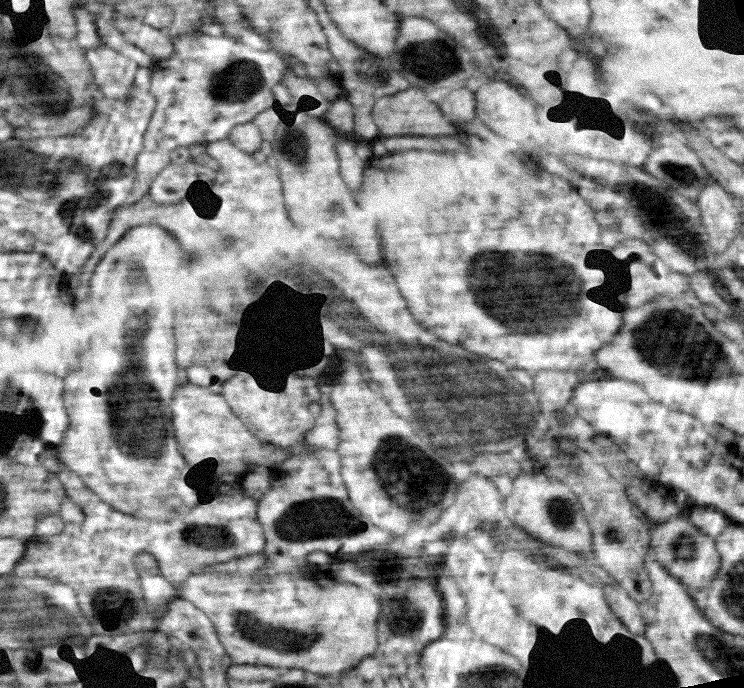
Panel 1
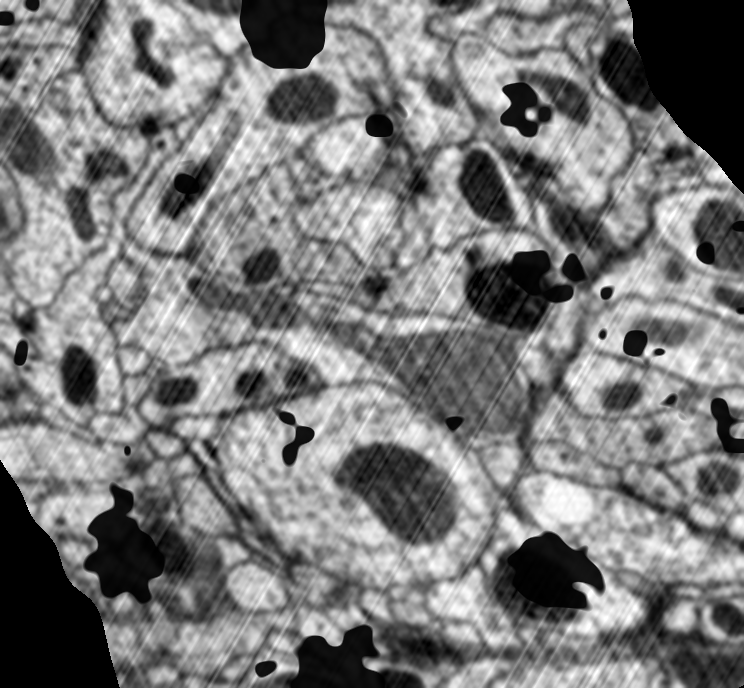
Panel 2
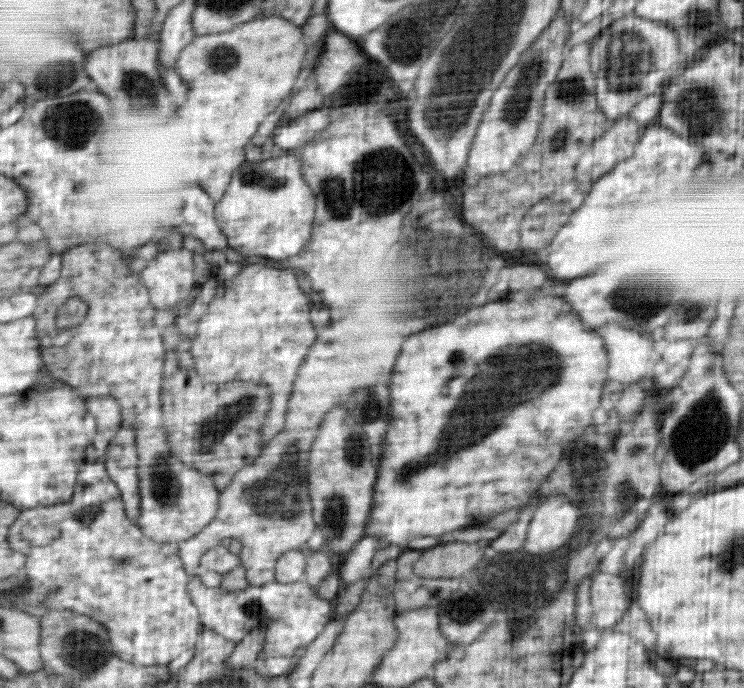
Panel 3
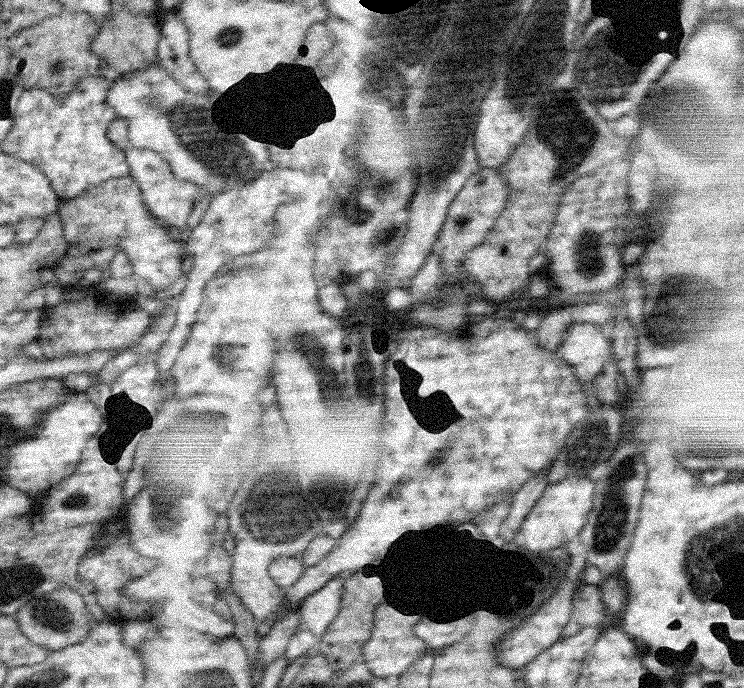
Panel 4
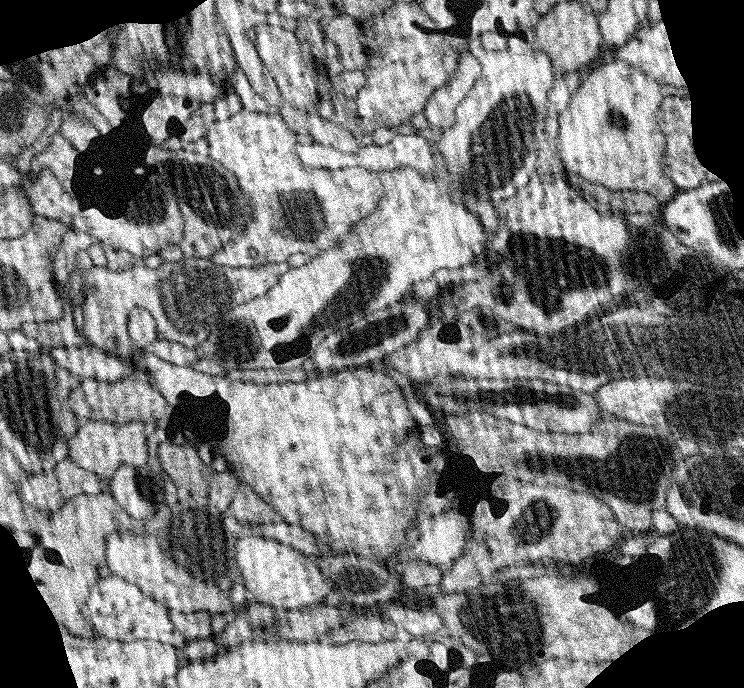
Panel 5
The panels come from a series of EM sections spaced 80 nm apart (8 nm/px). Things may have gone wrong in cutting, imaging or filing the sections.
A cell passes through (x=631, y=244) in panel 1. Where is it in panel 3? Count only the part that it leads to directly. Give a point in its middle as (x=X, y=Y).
(x=630, y=356)

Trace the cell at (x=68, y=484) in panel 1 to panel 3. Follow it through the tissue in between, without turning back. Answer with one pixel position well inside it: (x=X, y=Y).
(x=52, y=152)

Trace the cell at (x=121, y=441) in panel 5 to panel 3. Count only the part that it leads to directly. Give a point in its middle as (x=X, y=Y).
(x=418, y=645)

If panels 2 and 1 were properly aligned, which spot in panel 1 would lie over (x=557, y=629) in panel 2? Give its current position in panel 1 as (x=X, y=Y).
(x=719, y=339)

